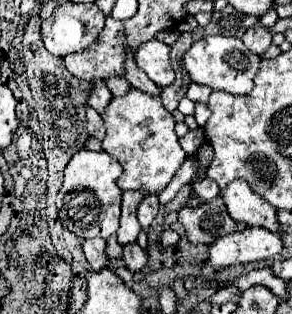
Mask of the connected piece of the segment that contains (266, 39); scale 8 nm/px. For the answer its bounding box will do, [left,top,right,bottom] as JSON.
[241,23,271,55]

